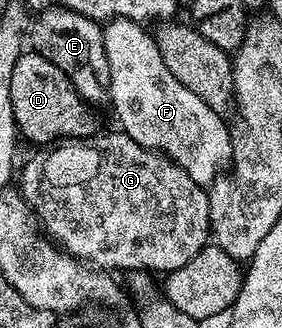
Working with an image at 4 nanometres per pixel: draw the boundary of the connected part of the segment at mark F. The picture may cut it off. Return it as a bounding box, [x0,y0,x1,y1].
[103,17,232,186]

